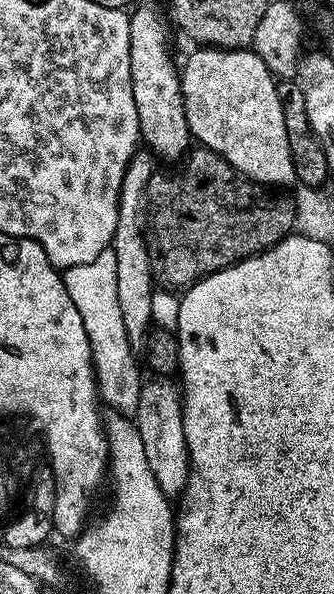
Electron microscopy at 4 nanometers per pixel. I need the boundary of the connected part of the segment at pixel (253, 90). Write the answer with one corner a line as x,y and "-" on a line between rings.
194,48
186,63
181,63
180,77
184,116
188,118
190,137
195,143
216,152
246,178
267,188
295,185
292,148
288,148
288,128
284,128
284,108
280,108
278,82
253,49

